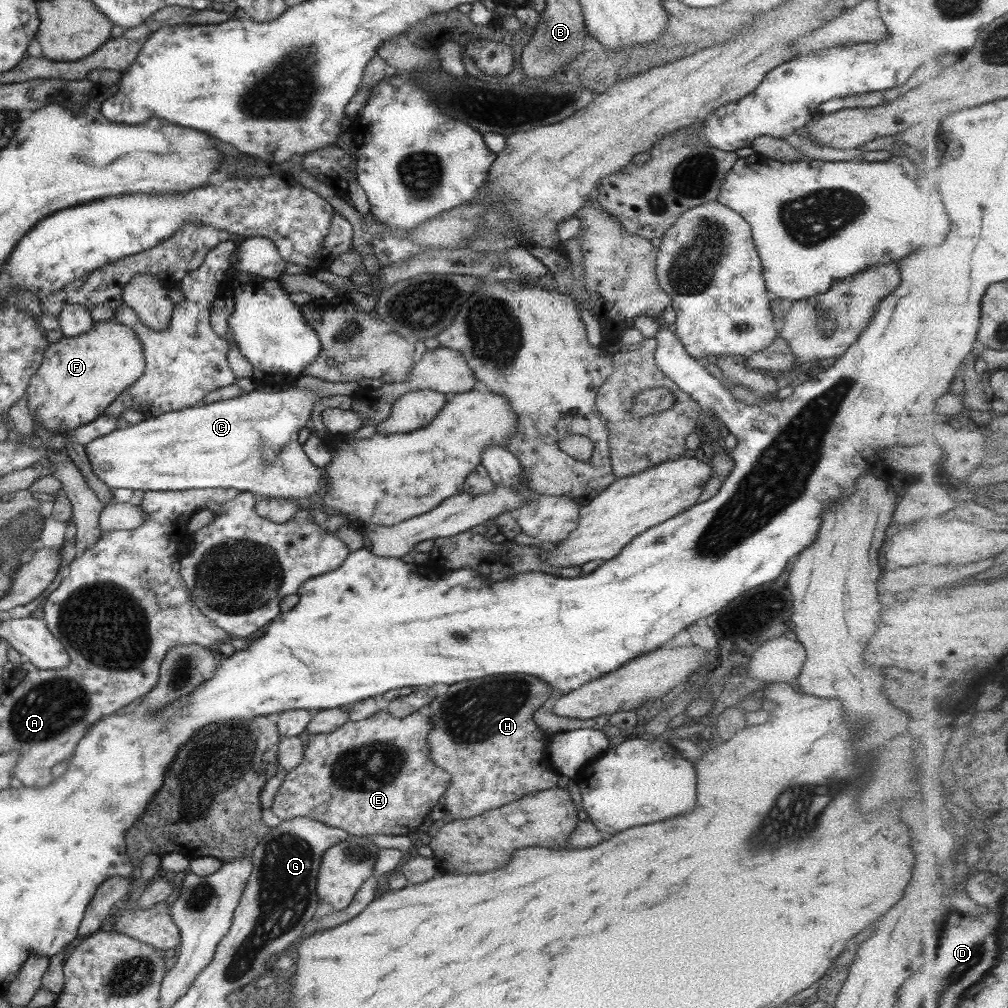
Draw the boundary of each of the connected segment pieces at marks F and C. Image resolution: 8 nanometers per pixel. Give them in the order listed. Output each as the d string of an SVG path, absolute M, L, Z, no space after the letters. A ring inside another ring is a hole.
M113 317L107 322L94 322L83 335L75 338L62 337L55 344L47 346L43 361L26 389L27 410L33 421L32 426L39 424L41 428L47 428L53 434L64 434L79 425L95 420L125 388L141 376L143 368L143 352L136 337L130 329L115 322Z
M292 385L278 392L253 390L228 400L144 418L137 424L89 440L84 445L84 453L93 474L111 490L122 488L175 492L234 488L239 493L251 492L257 498L283 498L306 503L311 494L317 494L322 471L306 458L302 445L297 443L297 431L305 426L313 405L321 398L321 394Z

